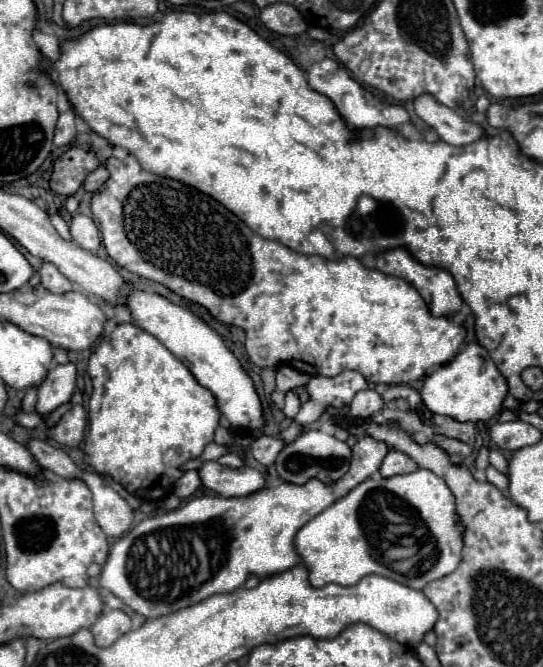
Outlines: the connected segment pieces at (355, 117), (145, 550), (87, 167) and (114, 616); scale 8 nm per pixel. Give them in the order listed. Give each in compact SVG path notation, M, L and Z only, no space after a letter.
M323 59L319 63L315 63L309 71L307 71L307 81L309 85L329 97L337 111L341 113L341 117L347 121L349 127L357 127L357 129L365 129L365 127L377 127L377 125L383 125L383 127L395 127L399 123L409 123L409 115L407 111L401 107L401 105L385 105L383 101L379 101L371 91L367 91L367 101L365 101L365 91L363 87L349 77L349 73L345 71L345 67L341 67L335 59Z
M361 437L353 447L349 471L337 483L327 485L327 483L321 483L319 479L309 479L305 485L295 485L295 483L283 481L279 487L263 487L245 497L201 495L183 503L175 511L167 511L163 515L153 515L149 519L143 519L111 547L111 555L107 557L99 575L99 585L105 591L119 597L135 613L147 619L155 619L155 617L191 607L195 603L201 603L207 597L231 593L239 589L249 579L249 575L257 575L263 579L275 573L283 573L301 563L301 557L293 547L293 535L297 535L297 531L309 519L319 515L325 507L335 503L339 497L347 495L353 487L357 487L357 483L369 479L375 473L375 469L381 467L387 451L389 447L383 441Z
M71 147L55 161L51 175L51 191L65 197L73 195L81 187L83 179L97 167L99 167L99 159L91 149Z
M107 609L93 623L91 631L93 631L97 647L109 647L121 635L131 631L131 617L121 609Z

